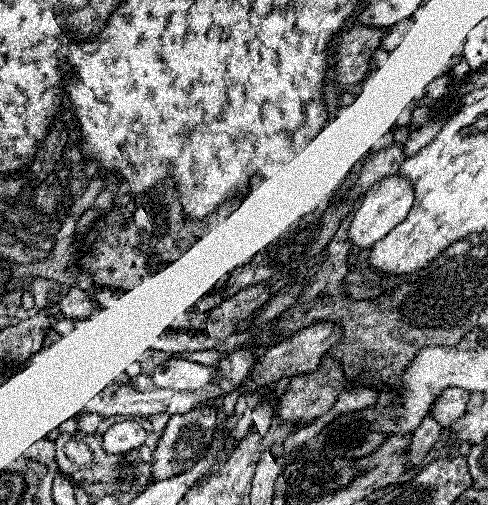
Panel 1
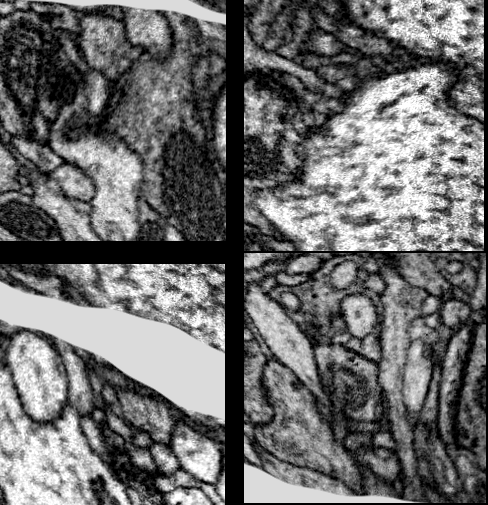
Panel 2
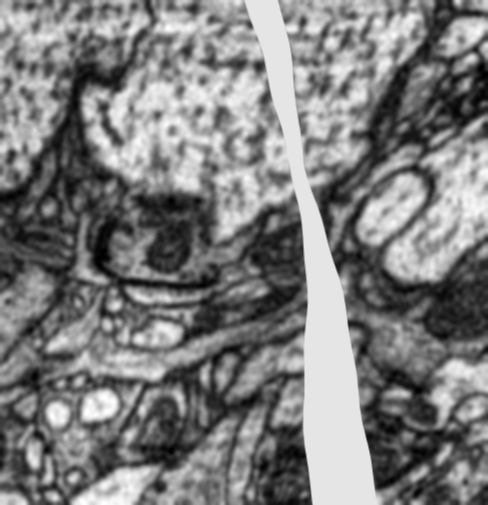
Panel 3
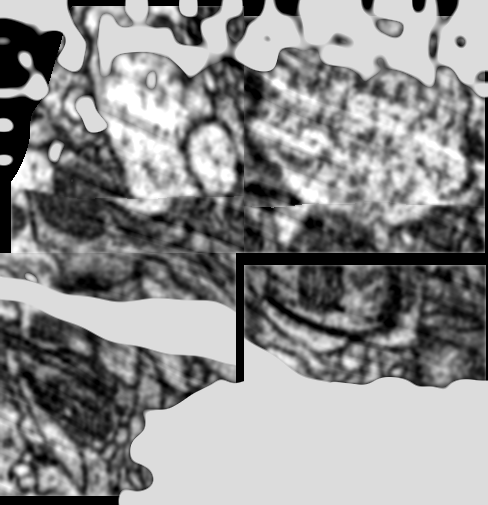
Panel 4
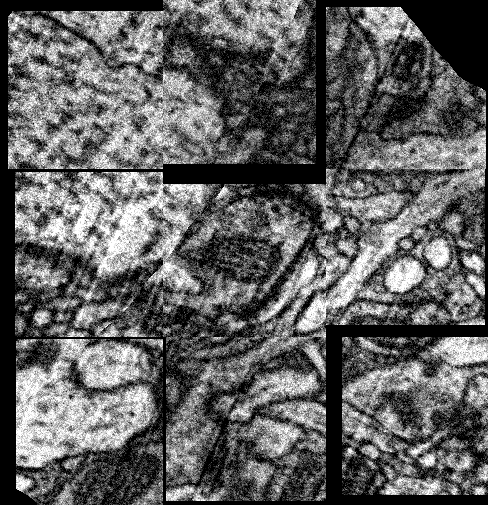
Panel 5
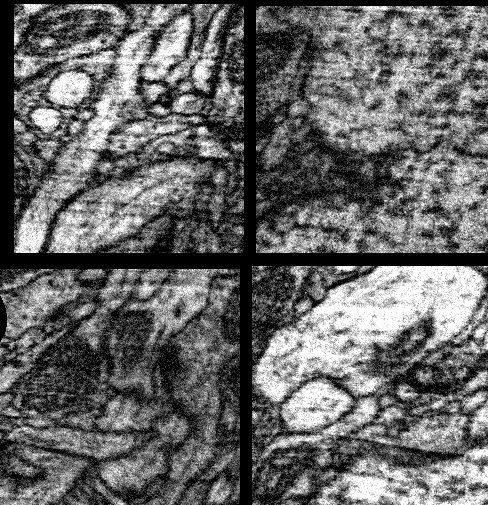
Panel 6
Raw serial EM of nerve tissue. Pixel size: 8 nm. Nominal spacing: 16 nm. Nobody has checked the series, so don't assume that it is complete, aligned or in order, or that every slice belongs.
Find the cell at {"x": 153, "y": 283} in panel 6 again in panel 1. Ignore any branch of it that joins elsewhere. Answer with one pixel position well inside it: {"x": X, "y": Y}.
{"x": 453, "y": 404}

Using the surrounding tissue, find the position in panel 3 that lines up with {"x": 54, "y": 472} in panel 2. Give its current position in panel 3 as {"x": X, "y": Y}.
{"x": 478, "y": 170}

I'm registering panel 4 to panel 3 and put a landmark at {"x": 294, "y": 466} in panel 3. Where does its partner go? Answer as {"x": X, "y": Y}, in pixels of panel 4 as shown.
{"x": 90, "y": 396}

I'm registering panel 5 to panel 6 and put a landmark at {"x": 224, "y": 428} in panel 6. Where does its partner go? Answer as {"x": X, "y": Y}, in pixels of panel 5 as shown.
{"x": 186, "y": 383}

